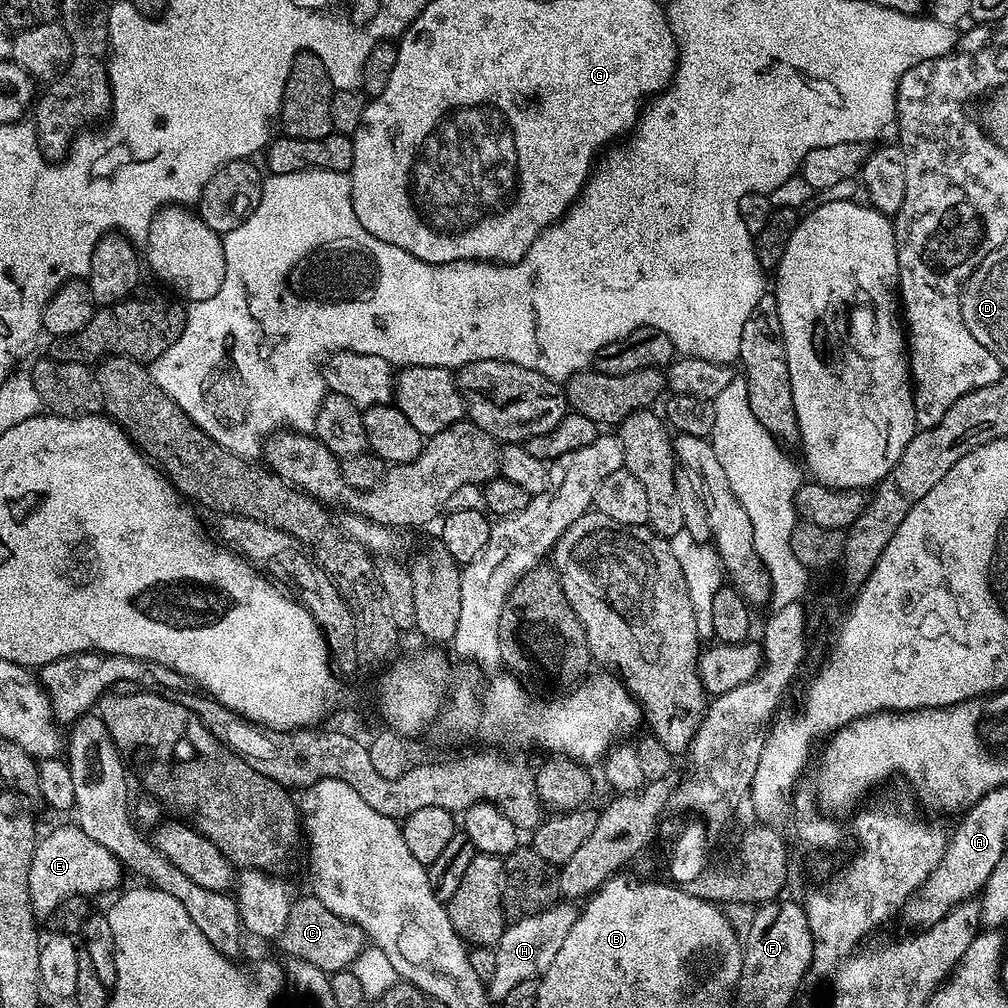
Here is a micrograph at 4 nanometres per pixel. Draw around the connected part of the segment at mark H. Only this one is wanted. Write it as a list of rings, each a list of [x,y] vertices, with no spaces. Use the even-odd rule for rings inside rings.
[[[557,902],[545,912],[511,921],[494,948],[496,965],[492,980],[486,984],[489,1000],[501,1002],[520,982],[543,976],[558,950],[562,950],[562,942],[566,942],[566,934],[570,934],[570,926],[574,926],[577,915],[577,909],[571,903]]]

